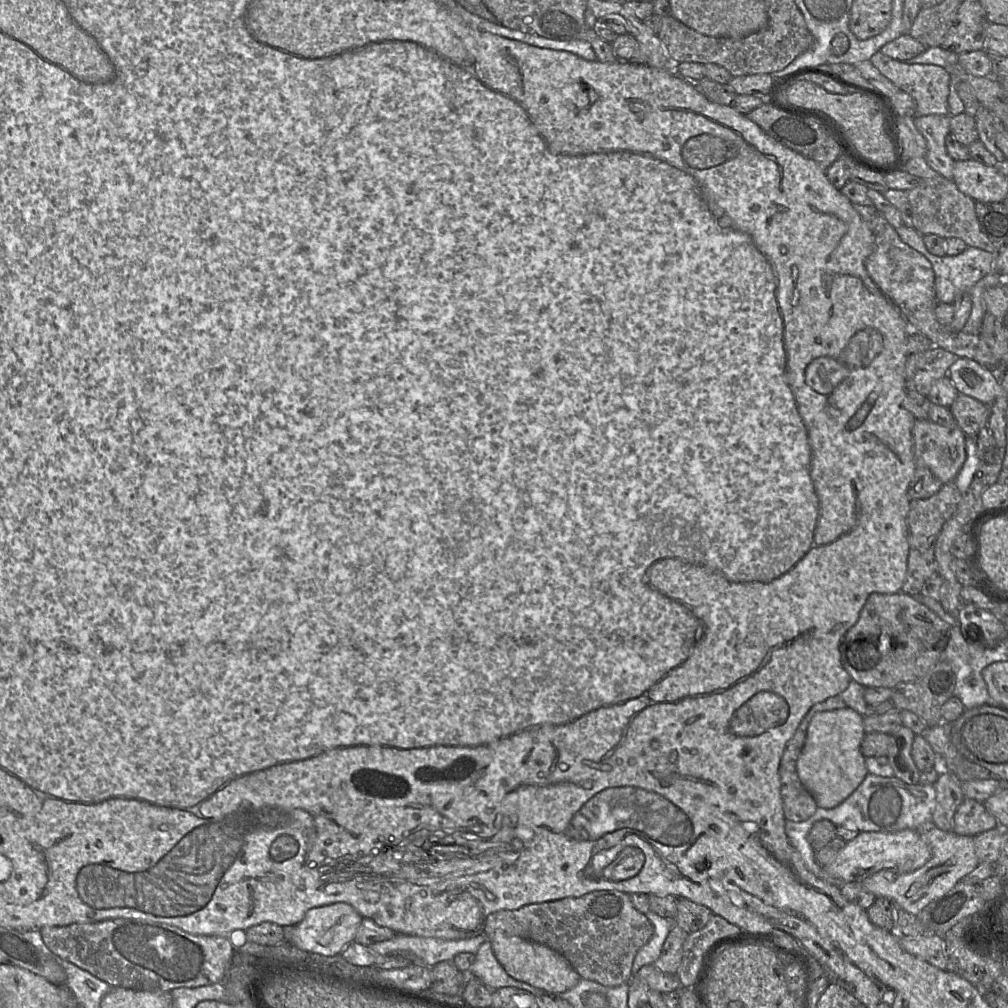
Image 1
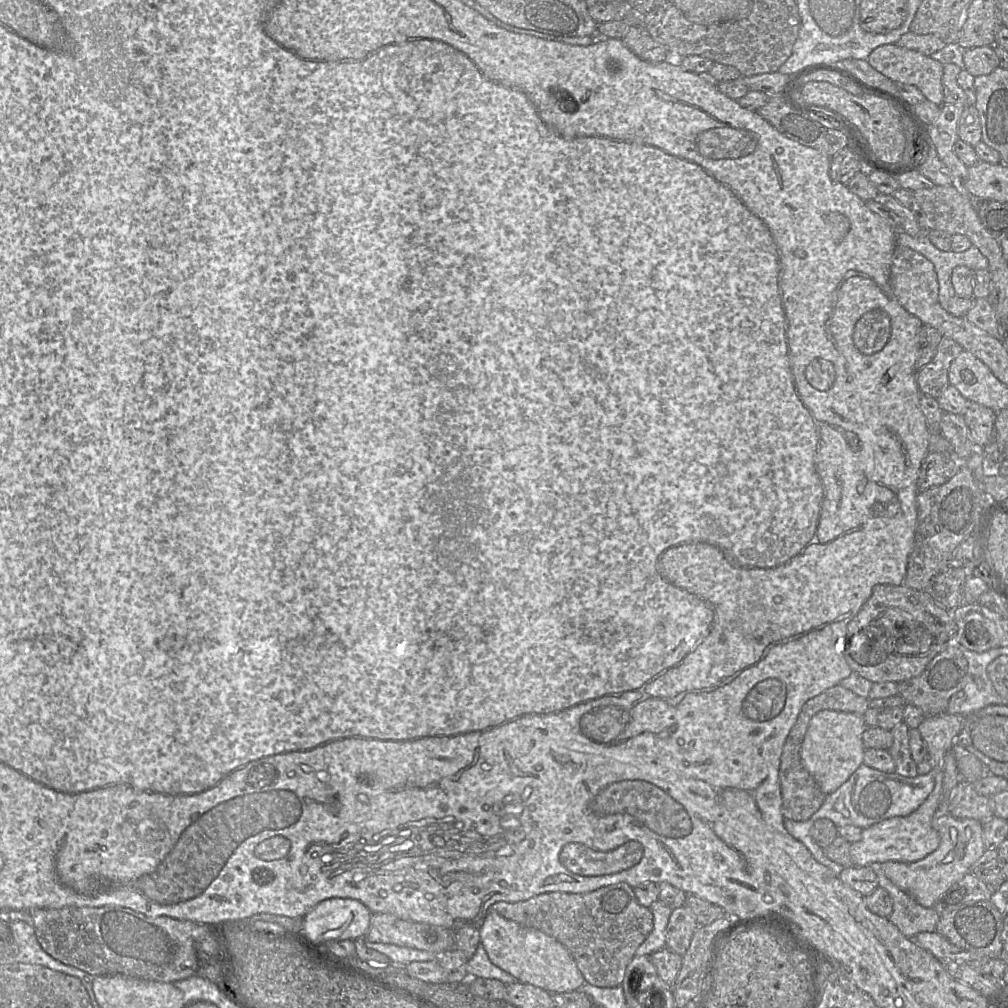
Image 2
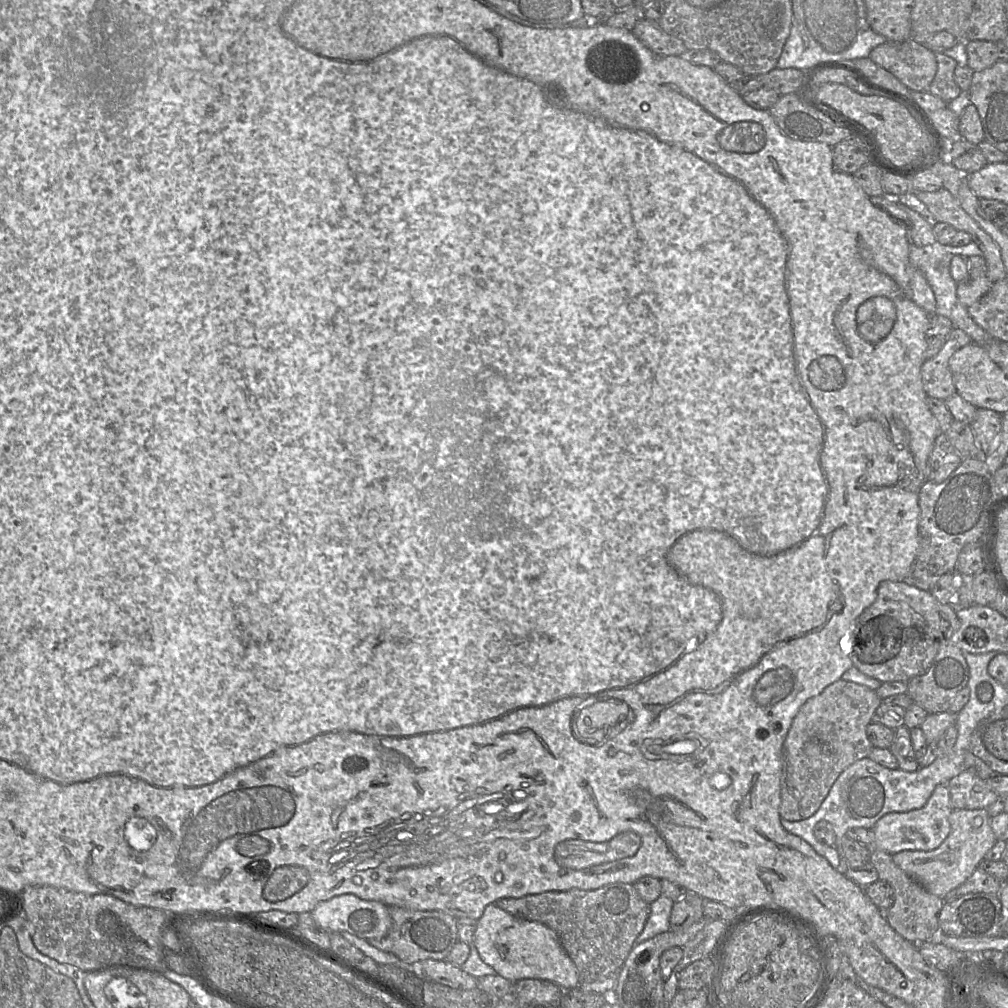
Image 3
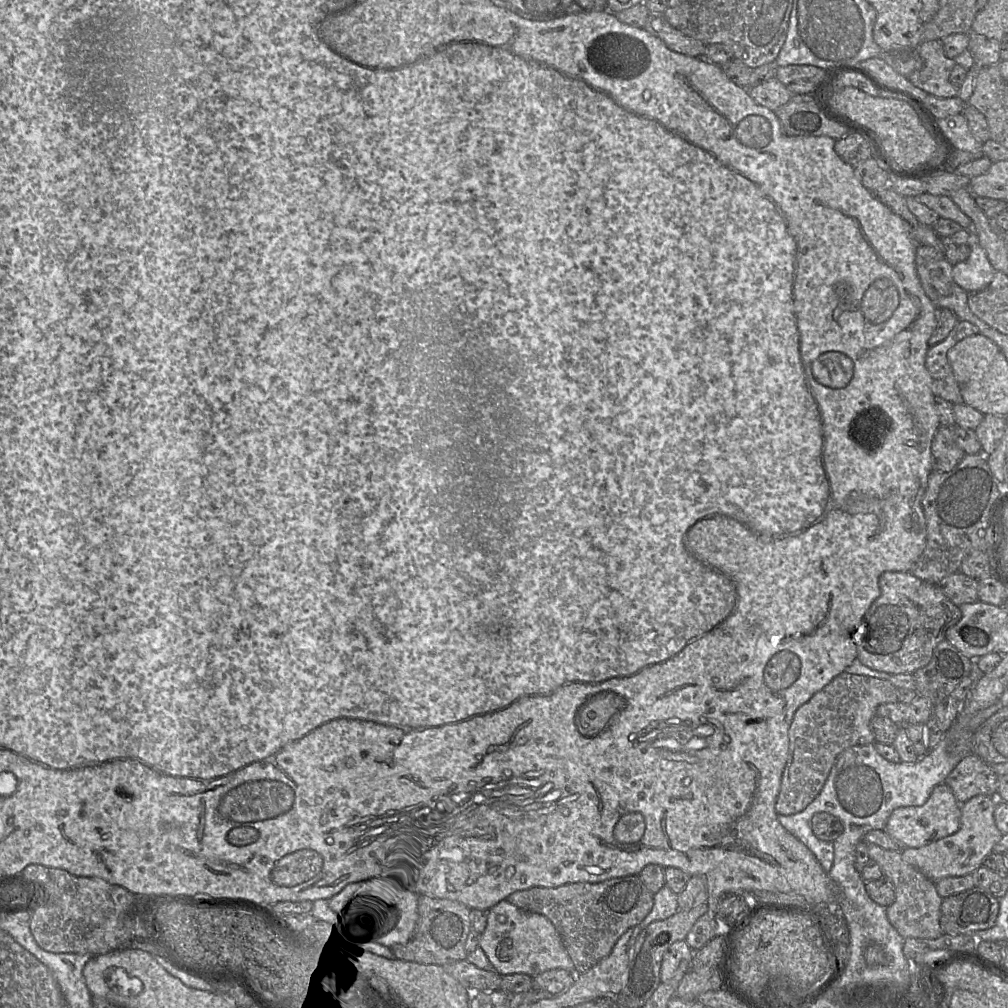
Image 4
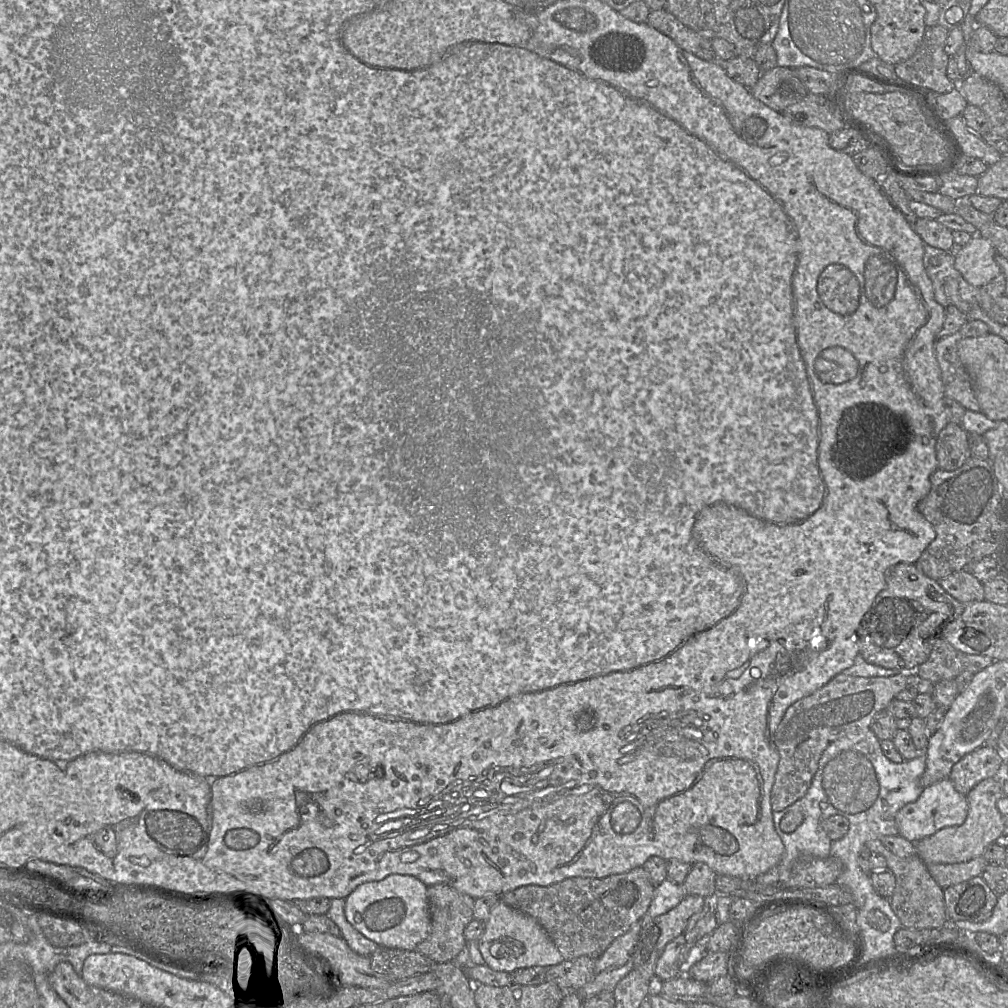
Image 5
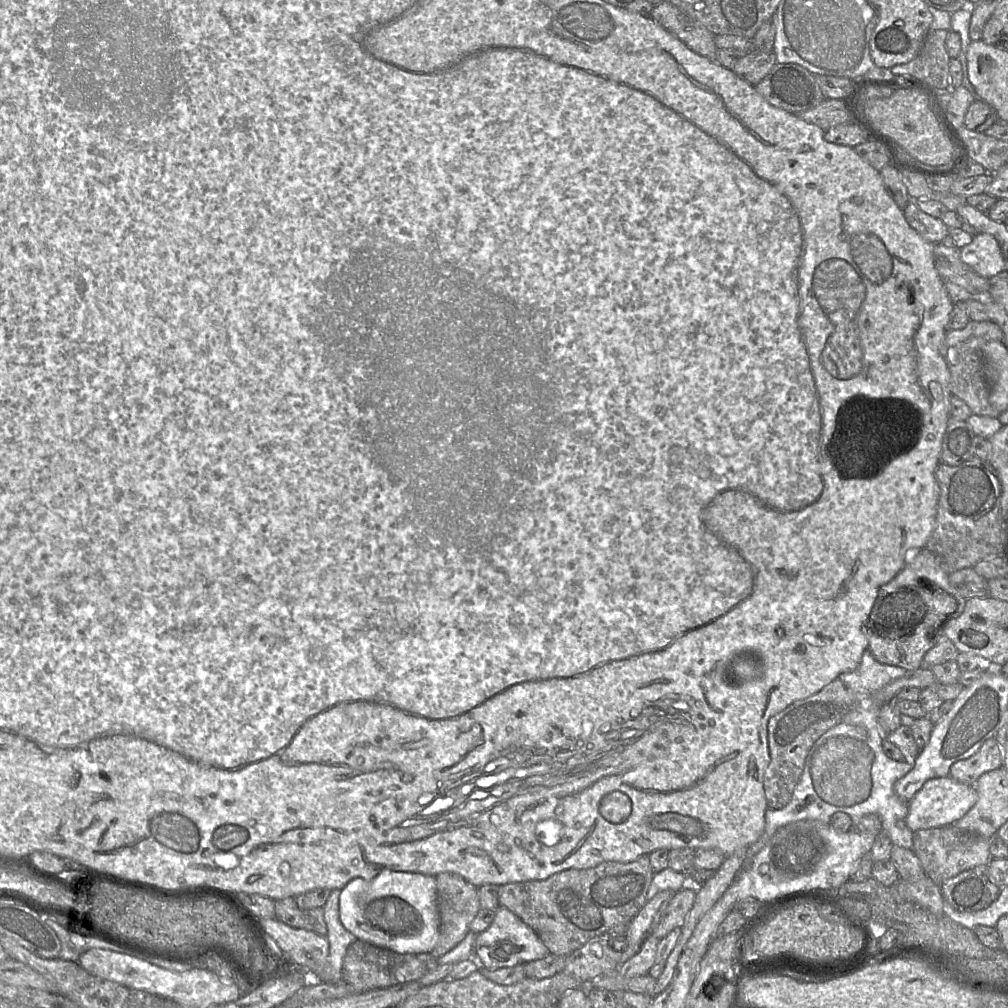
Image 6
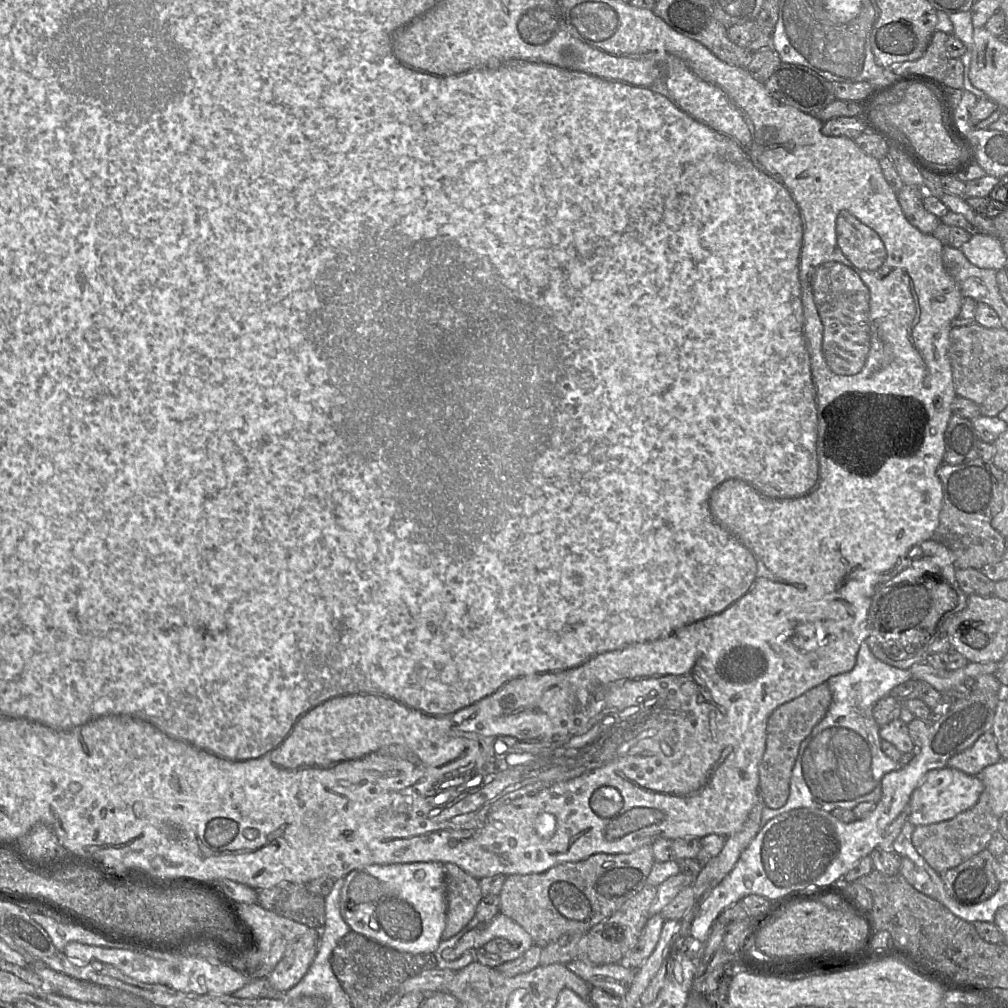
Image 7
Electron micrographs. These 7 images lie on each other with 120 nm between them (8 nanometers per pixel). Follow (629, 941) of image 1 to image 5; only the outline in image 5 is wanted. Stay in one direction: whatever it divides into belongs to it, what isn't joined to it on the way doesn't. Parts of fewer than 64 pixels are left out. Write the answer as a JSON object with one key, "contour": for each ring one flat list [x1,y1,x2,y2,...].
{"contour":[[641,866,628,872,605,878,567,878,550,886,521,886,501,895,501,901,533,918,547,932,564,960,581,956,599,957,619,936,630,930,648,911,653,900,655,885,649,873]]}

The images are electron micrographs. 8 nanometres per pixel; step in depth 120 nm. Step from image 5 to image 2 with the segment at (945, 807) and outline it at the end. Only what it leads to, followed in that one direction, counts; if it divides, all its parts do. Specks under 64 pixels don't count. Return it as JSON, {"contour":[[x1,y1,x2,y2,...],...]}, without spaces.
{"contour":[[943,771,935,776,935,786,927,799,908,816,896,816,880,821,863,829,862,837,850,847,853,866,869,866,872,863,896,861,912,863,934,852,940,844,940,836,932,826,932,820,939,808,942,794]]}

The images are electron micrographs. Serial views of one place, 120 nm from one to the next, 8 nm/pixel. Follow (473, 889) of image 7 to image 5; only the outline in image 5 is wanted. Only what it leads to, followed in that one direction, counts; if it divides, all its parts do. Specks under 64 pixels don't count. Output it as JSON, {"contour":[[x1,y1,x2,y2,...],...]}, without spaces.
{"contour":[[446,884,429,886,426,892,431,926,429,936,417,945,415,951,435,963,453,962,466,947,464,930,474,919,475,899]]}

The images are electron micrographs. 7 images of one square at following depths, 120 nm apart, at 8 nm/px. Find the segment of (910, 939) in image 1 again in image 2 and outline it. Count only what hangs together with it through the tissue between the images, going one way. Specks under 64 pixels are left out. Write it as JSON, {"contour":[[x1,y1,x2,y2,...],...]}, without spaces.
{"contour":[[936,931,919,933,913,939,918,946,930,952,941,964,951,961,964,963,965,961,979,961,988,958,961,950]]}

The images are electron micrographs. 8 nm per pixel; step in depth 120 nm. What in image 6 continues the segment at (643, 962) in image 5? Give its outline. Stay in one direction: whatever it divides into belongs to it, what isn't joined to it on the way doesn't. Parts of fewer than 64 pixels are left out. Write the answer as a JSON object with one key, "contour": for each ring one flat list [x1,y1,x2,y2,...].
{"contour":[[687,885,676,892,667,908,662,913,657,926,652,929,650,934,658,939,662,939,673,929,682,927,686,916,694,904,696,890,696,887]]}

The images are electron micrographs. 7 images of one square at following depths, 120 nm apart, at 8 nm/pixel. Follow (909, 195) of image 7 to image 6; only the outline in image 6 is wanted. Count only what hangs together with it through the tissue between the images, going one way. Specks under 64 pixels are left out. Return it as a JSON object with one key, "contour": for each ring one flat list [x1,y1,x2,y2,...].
{"contour":[[910,200,903,208,908,224,925,240,937,244,949,234,949,228,940,218,930,216,919,209,914,200]]}

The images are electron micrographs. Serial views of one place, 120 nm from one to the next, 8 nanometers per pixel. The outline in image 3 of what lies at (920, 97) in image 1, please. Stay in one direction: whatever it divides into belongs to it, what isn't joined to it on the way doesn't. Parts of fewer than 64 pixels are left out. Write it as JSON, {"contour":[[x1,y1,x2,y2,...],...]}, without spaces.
{"contour":[[912,39,887,41,868,56,911,91,929,91,937,72,935,53]]}

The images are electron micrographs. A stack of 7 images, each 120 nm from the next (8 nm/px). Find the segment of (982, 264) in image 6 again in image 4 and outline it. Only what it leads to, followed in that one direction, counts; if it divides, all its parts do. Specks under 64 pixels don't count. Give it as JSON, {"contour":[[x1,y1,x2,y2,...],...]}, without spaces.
{"contour":[[973,239,970,243,970,255,966,261,953,266,954,281,967,292,977,292,986,288,993,280,996,270,992,266,985,250]]}

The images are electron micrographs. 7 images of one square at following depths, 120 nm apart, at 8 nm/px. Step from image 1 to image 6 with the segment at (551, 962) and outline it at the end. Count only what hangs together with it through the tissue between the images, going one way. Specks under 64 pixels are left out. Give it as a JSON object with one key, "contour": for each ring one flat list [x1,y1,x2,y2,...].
{"contour":[[499,907,495,911,492,924,485,931,477,934,475,947,475,959,480,968,491,971,525,964,550,954,536,932,505,907]]}

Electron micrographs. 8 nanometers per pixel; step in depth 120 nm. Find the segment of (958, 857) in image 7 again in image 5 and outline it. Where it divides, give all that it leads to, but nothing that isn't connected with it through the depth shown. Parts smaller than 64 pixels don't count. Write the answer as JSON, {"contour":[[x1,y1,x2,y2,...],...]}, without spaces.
{"contour":[[983,856,976,857,967,862,955,864,926,864,932,878,941,888,967,881,981,875,987,865]]}

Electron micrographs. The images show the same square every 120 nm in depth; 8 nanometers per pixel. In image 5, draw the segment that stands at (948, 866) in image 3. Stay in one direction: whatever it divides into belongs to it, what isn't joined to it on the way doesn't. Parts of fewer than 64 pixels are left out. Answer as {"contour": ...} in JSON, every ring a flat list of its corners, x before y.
{"contour":[[1002,777,982,780,966,796,968,814,964,823,943,828,915,843,916,855,925,864,955,864,982,856,985,849,995,843,1006,827,997,809,997,801,1002,796]]}

